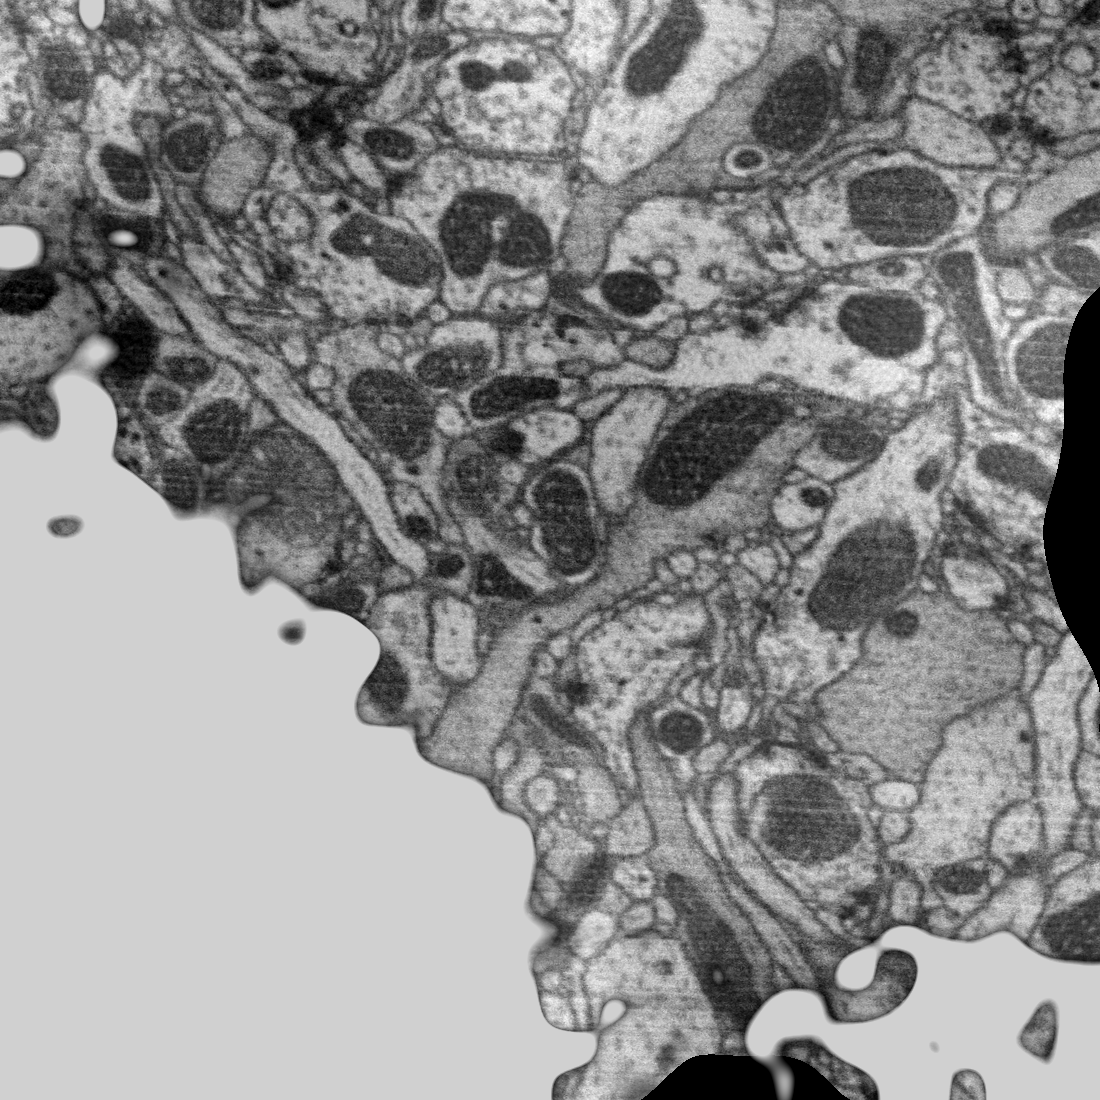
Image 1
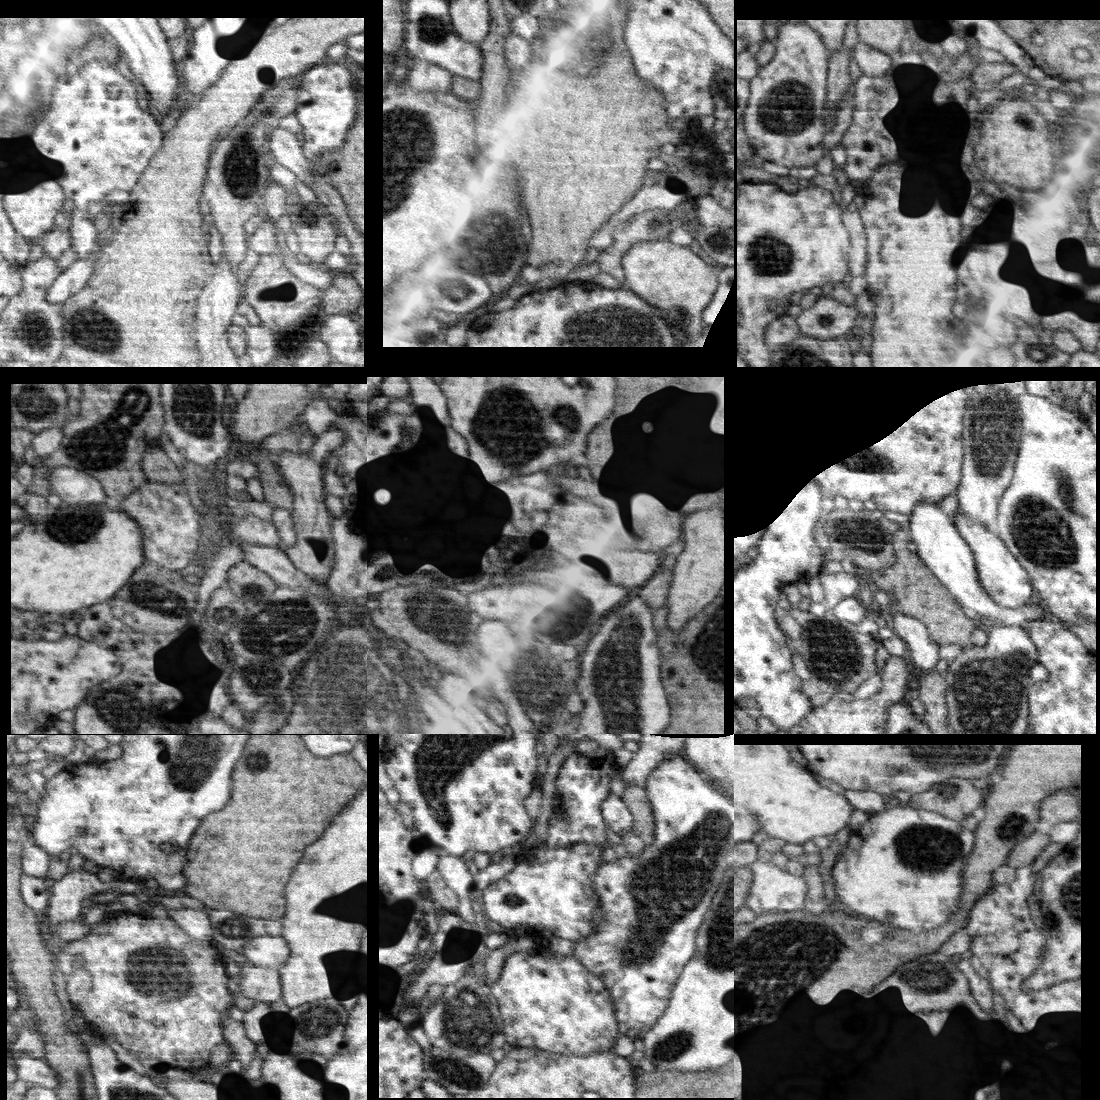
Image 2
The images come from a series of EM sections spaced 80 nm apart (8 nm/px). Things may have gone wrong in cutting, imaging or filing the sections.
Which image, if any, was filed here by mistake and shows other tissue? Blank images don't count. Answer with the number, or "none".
none

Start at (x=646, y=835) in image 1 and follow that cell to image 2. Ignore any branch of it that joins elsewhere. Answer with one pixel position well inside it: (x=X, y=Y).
(x=346, y=295)

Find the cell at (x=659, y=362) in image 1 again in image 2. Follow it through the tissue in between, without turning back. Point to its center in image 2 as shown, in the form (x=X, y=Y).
(x=735, y=885)

